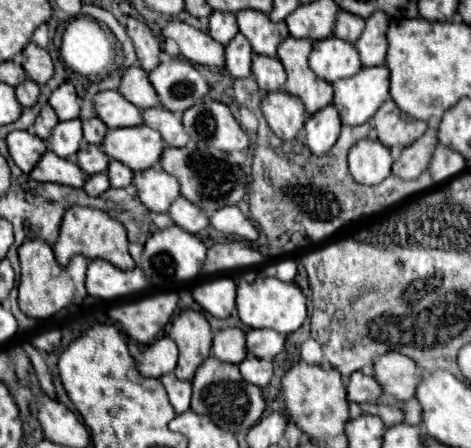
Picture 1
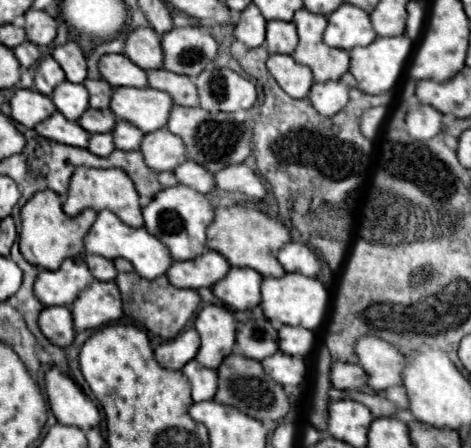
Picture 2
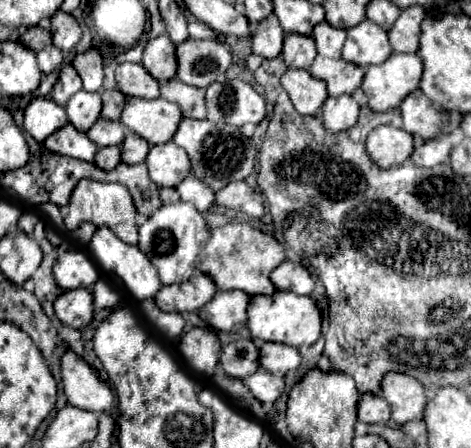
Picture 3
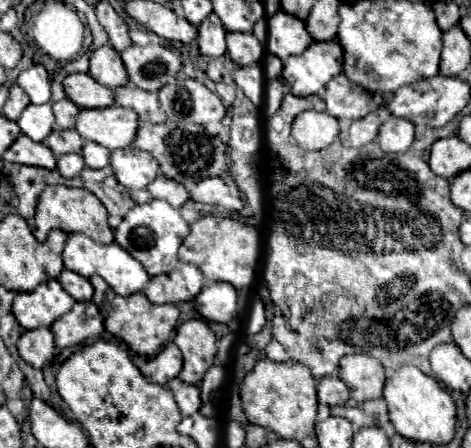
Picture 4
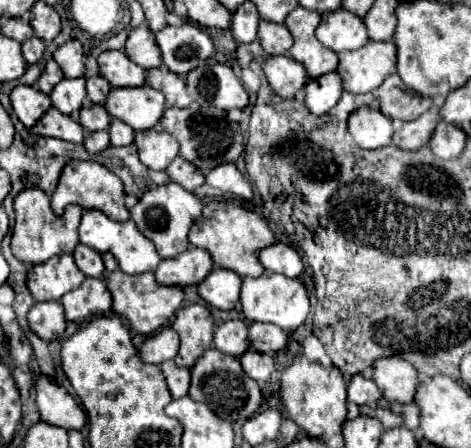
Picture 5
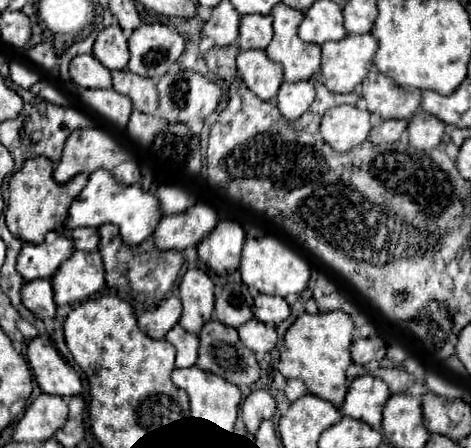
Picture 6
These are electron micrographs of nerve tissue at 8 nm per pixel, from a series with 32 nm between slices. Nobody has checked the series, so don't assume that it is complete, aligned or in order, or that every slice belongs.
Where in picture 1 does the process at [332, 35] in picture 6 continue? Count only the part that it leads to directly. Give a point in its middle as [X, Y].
[332, 59]

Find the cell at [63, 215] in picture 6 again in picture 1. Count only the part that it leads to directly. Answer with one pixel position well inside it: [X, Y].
[45, 288]

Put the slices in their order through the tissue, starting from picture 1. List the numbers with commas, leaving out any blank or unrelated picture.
1, 5, 4, 3, 2, 6

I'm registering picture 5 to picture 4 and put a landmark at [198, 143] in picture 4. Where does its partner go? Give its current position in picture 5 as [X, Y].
[216, 128]

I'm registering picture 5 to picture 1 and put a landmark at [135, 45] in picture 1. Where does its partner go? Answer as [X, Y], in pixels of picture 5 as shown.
[144, 6]

